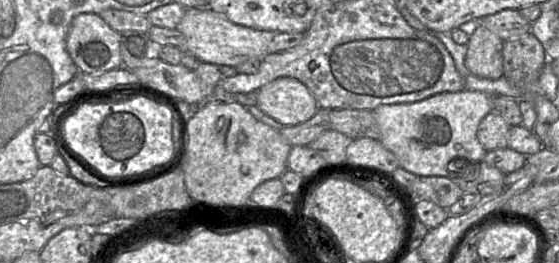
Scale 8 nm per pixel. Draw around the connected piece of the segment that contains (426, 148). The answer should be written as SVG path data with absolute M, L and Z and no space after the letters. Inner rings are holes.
M464 89L458 92L444 92L441 94L435 94L428 98L425 98L420 101L416 101L413 103L401 103L401 104L388 104L388 105L380 105L374 110L372 110L374 118L376 120L378 129L379 129L379 141L390 150L399 162L399 166L407 170L408 172L414 174L417 177L427 177L427 176L440 176L440 177L455 177L458 176L457 168L459 166L458 159L466 159L467 163L480 163L484 160L486 155L486 150L481 145L477 138L477 129L479 127L482 119L492 112L492 97L496 95L489 95L486 92L474 91Z

